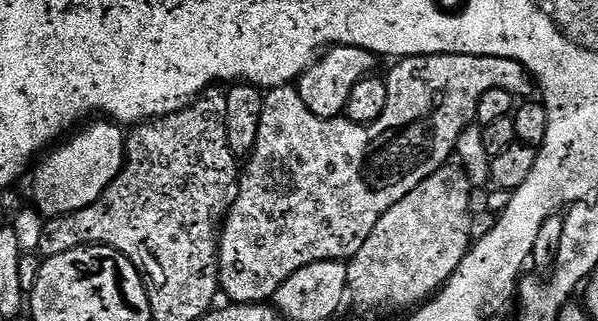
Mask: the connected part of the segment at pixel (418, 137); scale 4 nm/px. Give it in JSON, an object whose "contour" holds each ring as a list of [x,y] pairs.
{"contour":[[[440,52],[438,56],[406,56],[394,64],[397,65],[390,70],[389,76],[387,75],[389,86],[387,106],[379,119],[370,124],[356,124],[348,118],[326,118],[311,114],[311,110],[303,102],[300,91],[293,84],[268,89],[263,106],[263,118],[259,126],[259,138],[248,157],[249,165],[246,168],[244,165],[243,175],[237,186],[237,199],[233,201],[233,207],[230,208],[229,215],[226,216],[225,223],[219,232],[219,251],[217,253],[219,288],[224,295],[226,292],[230,296],[228,299],[232,303],[264,304],[272,301],[273,295],[281,289],[283,282],[287,282],[287,278],[291,278],[291,274],[303,270],[303,266],[311,266],[315,262],[324,260],[352,261],[353,256],[359,254],[359,250],[363,250],[363,242],[367,242],[367,238],[371,238],[371,230],[375,230],[379,218],[383,218],[383,214],[387,214],[387,210],[391,210],[391,206],[395,206],[395,202],[399,202],[407,194],[411,194],[411,190],[415,190],[415,186],[421,184],[423,176],[417,171],[424,166],[425,160],[429,164],[436,165],[438,163],[436,160],[440,156],[447,155],[456,146],[457,139],[465,132],[465,127],[476,121],[479,98],[483,98],[483,94],[487,94],[487,90],[496,88],[507,90],[515,98],[529,98],[532,97],[529,95],[535,92],[535,82],[530,77],[529,71],[511,58]]]}

